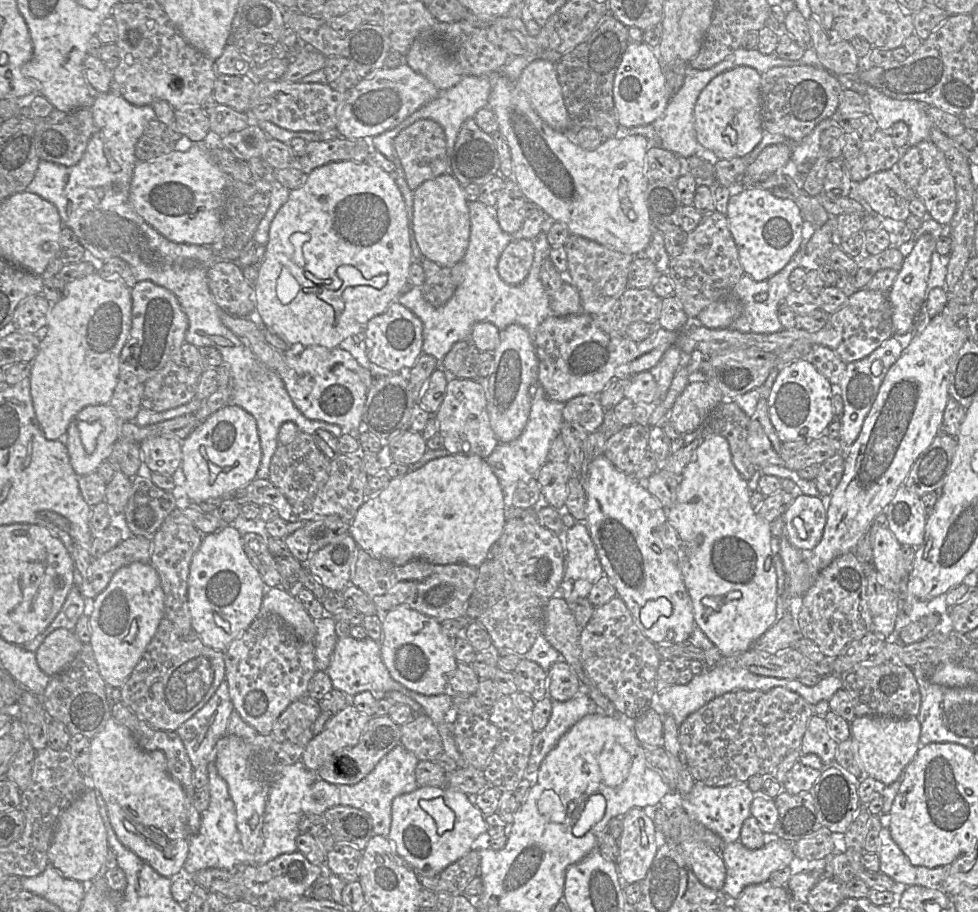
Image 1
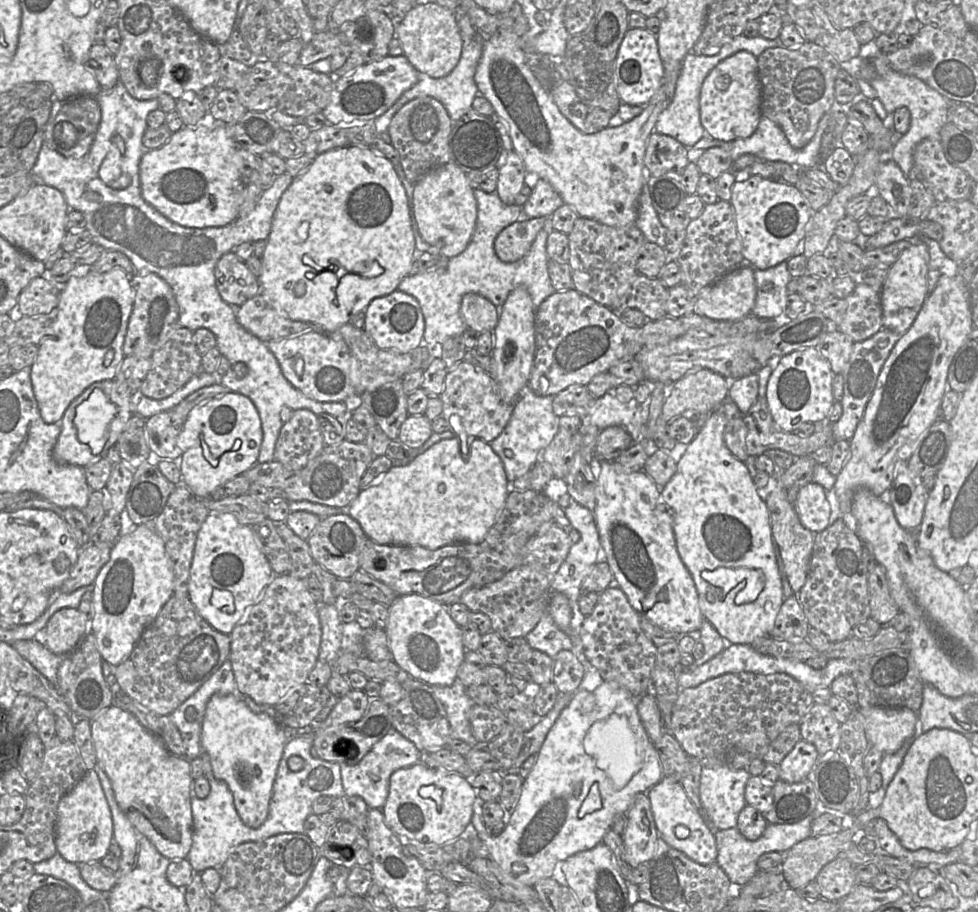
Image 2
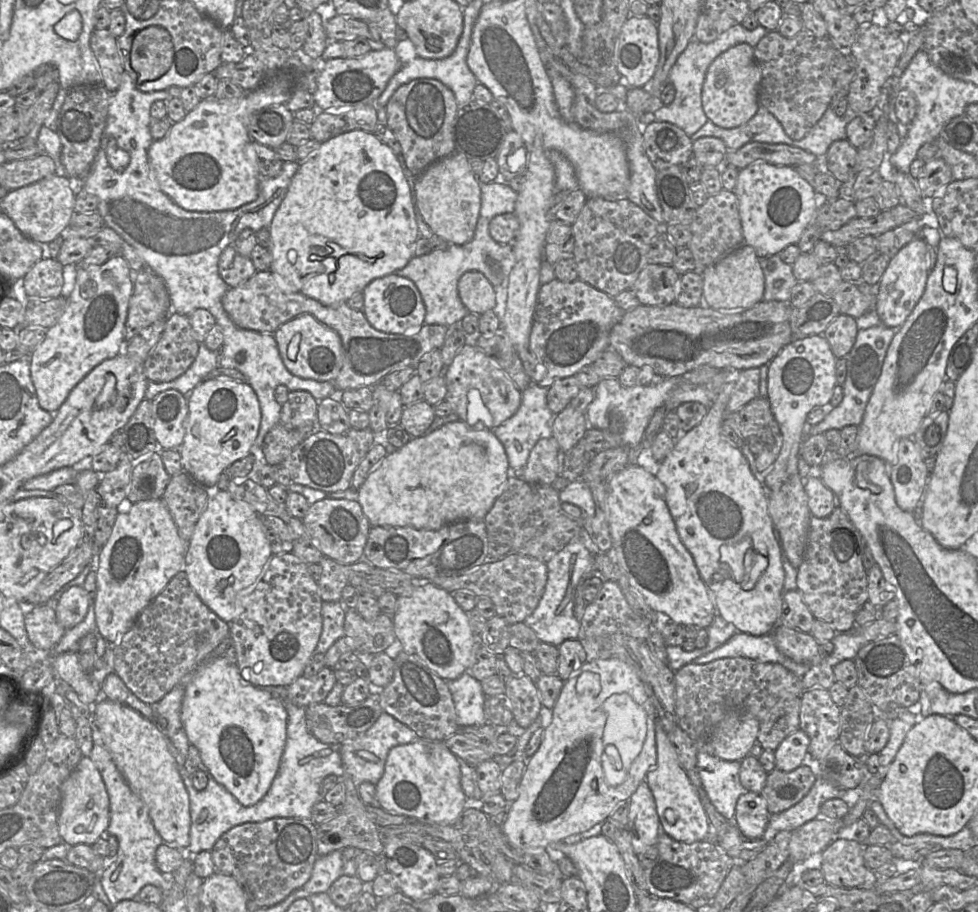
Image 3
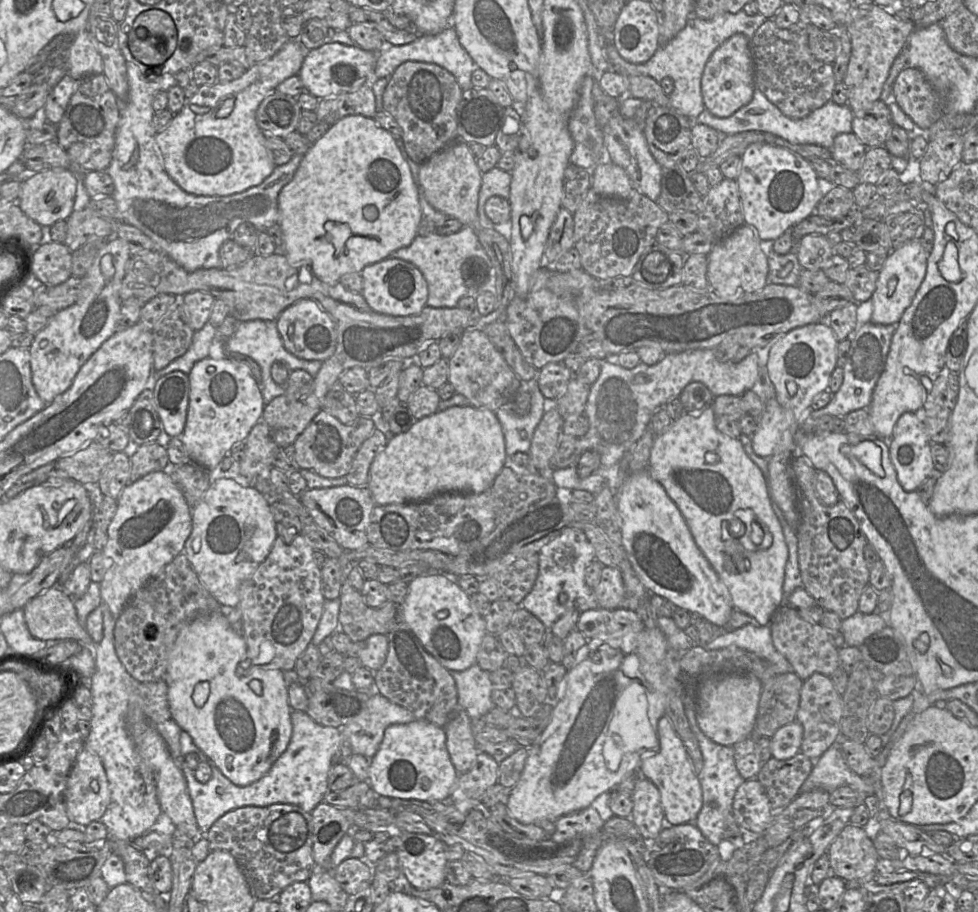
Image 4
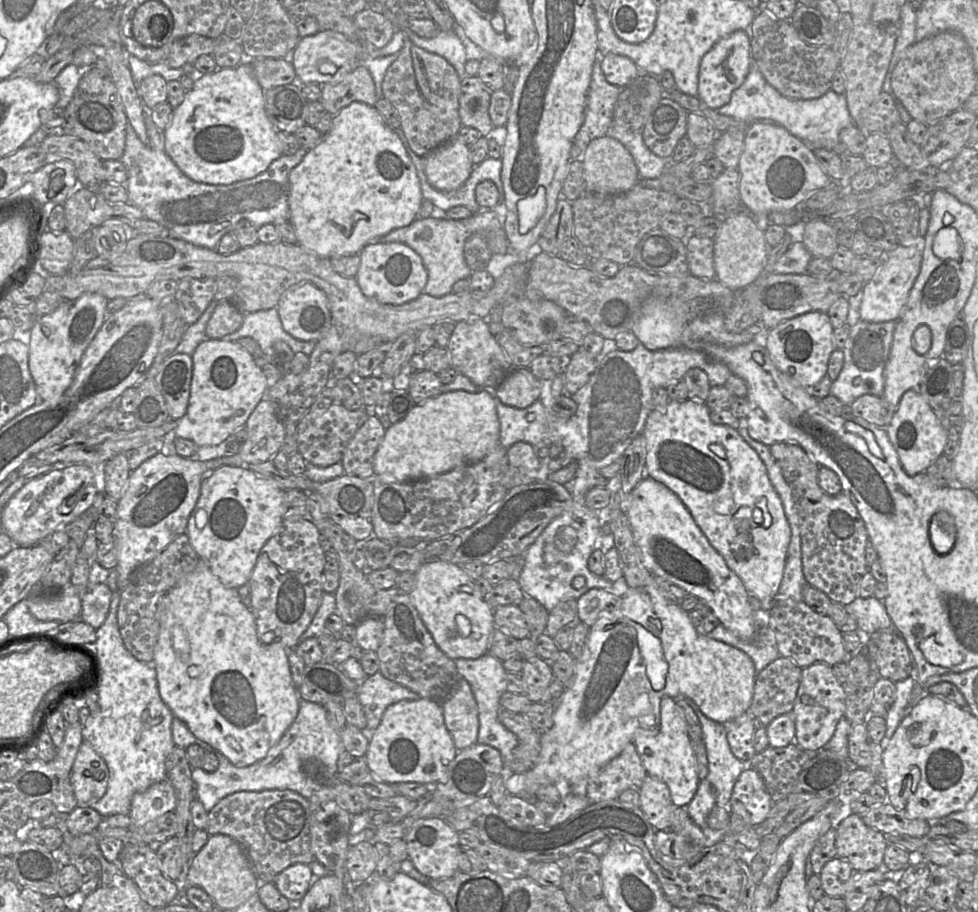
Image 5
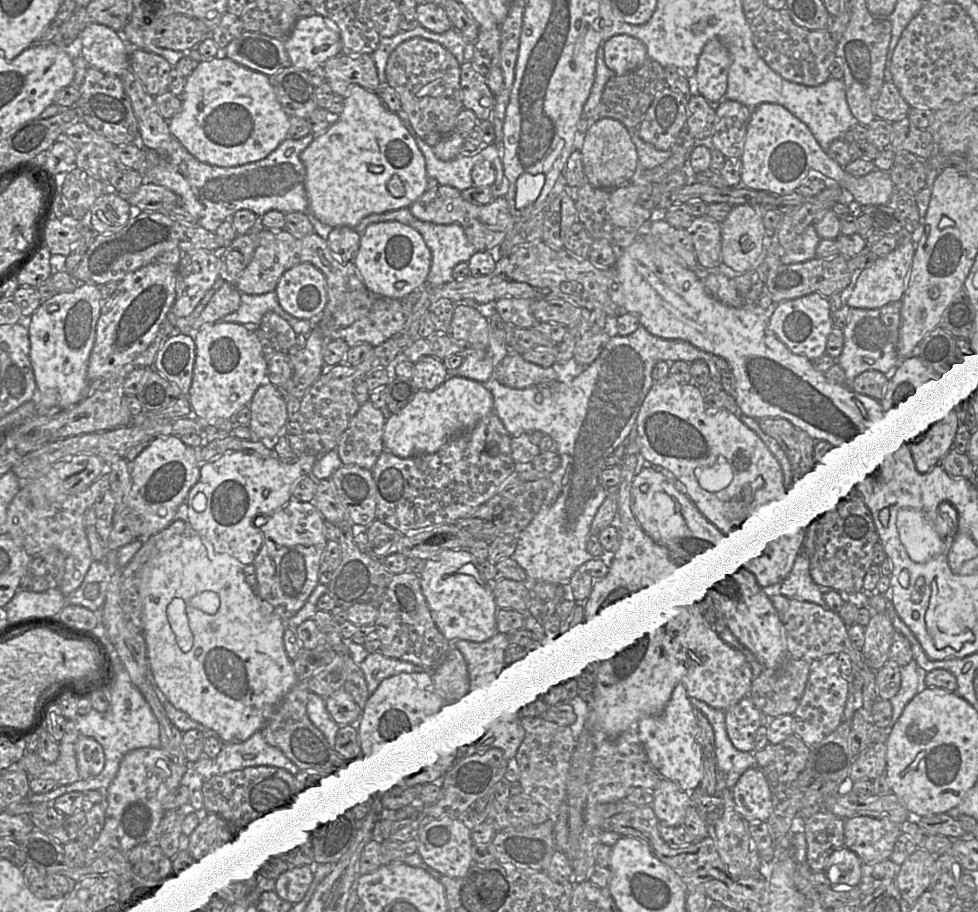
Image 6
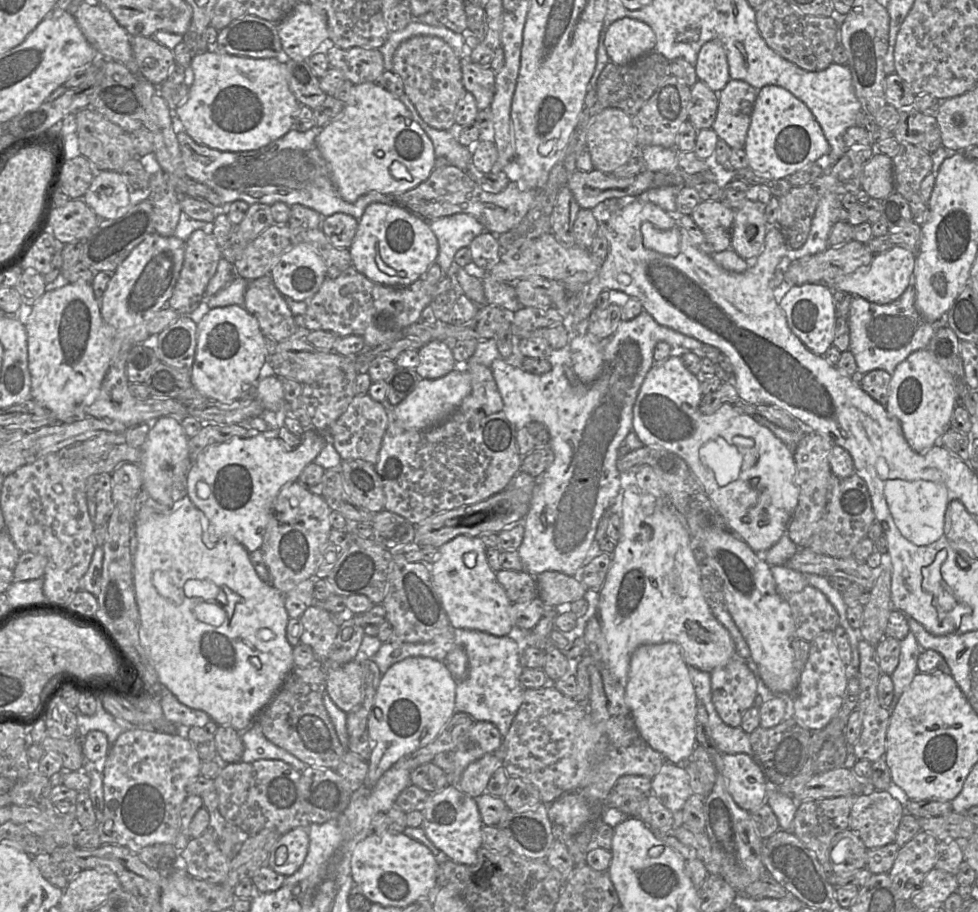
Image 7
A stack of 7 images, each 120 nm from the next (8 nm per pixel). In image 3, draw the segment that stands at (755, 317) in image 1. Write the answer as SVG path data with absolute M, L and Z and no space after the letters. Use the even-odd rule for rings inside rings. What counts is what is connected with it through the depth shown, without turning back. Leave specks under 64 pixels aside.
M777 254L760 258L760 265L765 280L763 300L789 301L798 282L793 275L793 266L783 262Z

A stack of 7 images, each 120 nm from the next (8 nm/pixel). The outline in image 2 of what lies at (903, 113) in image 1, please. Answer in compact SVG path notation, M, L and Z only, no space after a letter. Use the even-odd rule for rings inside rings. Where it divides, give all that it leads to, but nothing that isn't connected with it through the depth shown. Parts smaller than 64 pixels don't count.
M862 61L862 63L861 63L861 78L863 78L867 82L869 82L870 85L872 86L872 88L876 91L877 97L881 101L881 103L883 104L887 113L894 114L895 110L898 108L901 108L901 107L906 107L910 112L911 119L910 119L910 127L909 127L908 131L904 135L895 137L894 145L892 146L891 151L888 154L888 156L886 156L889 159L893 160L899 166L899 168L901 169L901 171L905 175L908 175L911 168L914 165L913 153L914 153L916 146L925 139L940 140L940 131L941 131L942 127L948 122L948 110L949 110L950 105L960 105L960 104L952 104L949 100L947 100L945 97L943 97L941 94L939 94L936 90L934 90L933 88L931 88L930 86L928 86L927 84L925 84L923 81L919 80L916 77L901 74L899 72L892 70L891 68L890 68L890 71L887 71L886 73L878 74L870 61Z

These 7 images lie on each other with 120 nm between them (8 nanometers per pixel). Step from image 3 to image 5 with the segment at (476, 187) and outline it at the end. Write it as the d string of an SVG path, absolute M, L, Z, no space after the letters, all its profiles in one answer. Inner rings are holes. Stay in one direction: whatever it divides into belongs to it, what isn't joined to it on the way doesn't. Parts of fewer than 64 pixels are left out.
M458 138L438 146L423 159L428 182L443 192L461 187L474 167L468 146Z

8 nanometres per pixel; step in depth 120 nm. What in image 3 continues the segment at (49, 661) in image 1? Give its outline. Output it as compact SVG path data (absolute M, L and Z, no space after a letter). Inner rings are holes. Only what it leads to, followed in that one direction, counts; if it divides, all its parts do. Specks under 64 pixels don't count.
M72 586L66 590L55 605L58 623L66 630L79 624L86 616L92 603L82 586Z

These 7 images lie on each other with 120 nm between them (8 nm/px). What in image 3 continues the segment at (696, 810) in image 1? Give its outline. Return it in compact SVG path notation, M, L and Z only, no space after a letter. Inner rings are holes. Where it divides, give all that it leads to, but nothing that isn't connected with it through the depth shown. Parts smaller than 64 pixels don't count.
M698 748L697 769L703 789L717 811L733 822L737 801L746 792L740 781L741 762L725 761Z

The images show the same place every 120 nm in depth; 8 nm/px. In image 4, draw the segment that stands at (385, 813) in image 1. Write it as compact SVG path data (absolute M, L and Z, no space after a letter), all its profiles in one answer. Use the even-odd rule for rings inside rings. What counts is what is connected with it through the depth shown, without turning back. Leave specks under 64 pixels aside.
M375 687L364 712L352 723L345 726L342 733L343 737L347 739L347 744L349 744L352 753L361 754L371 760L380 747L387 727L393 724L407 724L414 719L411 711L391 702L381 695Z

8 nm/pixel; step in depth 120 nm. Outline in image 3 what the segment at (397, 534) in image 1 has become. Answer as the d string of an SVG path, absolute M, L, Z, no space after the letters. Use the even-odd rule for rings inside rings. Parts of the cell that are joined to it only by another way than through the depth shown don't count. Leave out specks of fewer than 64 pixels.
M458 419L442 425L431 433L411 438L402 448L387 454L358 489L357 501L371 526L439 529L459 520L484 520L510 474L505 449L494 432L472 428Z

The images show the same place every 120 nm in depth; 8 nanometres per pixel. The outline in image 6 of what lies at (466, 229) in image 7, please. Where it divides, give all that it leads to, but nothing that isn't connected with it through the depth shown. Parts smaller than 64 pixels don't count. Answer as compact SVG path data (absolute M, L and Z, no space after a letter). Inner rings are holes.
M408 208L368 216L369 224L384 221L400 222L414 228L421 234L432 255L431 268L426 282L430 286L439 286L451 282L454 279L454 267L460 262L469 262L471 256L476 252L469 242L463 227L458 223L435 224L421 221L415 218Z

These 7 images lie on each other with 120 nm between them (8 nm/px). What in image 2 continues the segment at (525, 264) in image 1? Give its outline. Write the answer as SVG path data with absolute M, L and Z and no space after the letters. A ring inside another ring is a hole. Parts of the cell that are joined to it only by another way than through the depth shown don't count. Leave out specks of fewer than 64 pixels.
M542 216L515 221L505 227L494 241L497 257L504 263L512 263L525 256L546 220L547 217Z

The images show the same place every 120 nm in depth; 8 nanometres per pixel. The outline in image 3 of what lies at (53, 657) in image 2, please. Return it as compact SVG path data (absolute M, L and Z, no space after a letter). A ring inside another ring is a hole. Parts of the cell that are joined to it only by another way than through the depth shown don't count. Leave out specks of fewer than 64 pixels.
M77 652L50 655L50 663L57 676L68 683L87 705L95 704L101 697L101 684L81 668Z

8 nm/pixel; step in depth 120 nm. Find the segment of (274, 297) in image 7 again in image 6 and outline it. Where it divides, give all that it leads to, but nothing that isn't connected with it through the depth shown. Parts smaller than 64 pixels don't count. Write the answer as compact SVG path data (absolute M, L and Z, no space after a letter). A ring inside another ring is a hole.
M267 312L261 320L259 329L271 341L277 352L292 355L299 351L296 345L298 335L290 324L277 313Z

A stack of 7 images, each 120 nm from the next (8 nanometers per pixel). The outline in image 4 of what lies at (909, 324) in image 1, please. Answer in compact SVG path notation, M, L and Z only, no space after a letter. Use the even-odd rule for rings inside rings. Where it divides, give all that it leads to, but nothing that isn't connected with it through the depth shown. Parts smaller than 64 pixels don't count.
M912 239L888 254L878 273L876 288L871 297L871 322L877 325L897 325L904 311L912 303L921 286L927 269L927 253L920 239Z

